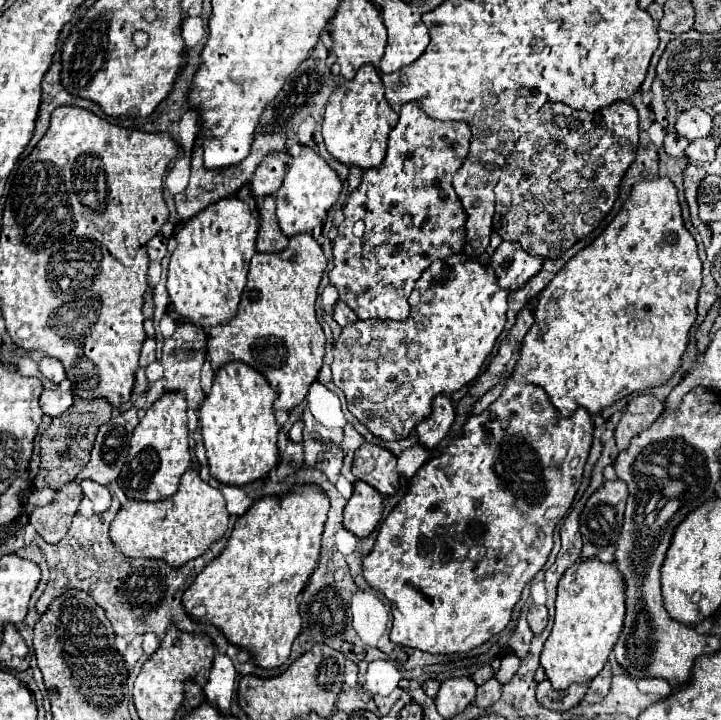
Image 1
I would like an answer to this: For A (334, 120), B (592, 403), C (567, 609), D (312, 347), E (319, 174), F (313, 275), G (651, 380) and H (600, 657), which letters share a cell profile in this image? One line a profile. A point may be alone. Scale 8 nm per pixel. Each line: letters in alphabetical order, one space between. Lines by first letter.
A
B G
C H
D F
E

